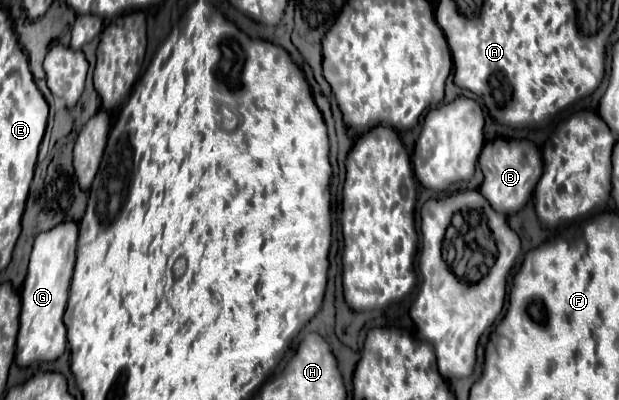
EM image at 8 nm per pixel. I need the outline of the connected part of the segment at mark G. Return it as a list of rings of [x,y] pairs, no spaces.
[[[64,221],[34,239],[34,249],[30,253],[28,273],[22,285],[22,313],[20,329],[16,339],[16,363],[28,367],[36,361],[54,361],[66,349],[66,327],[62,315],[66,311],[68,287],[74,269],[78,225],[74,221]]]

